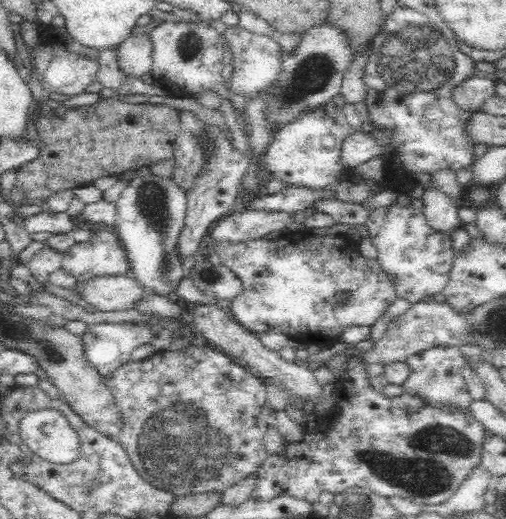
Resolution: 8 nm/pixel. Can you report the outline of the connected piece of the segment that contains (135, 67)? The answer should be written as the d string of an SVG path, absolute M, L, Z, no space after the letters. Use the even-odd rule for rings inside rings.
M148 32L132 34L119 44L118 63L124 73L141 77L151 72L154 43Z

